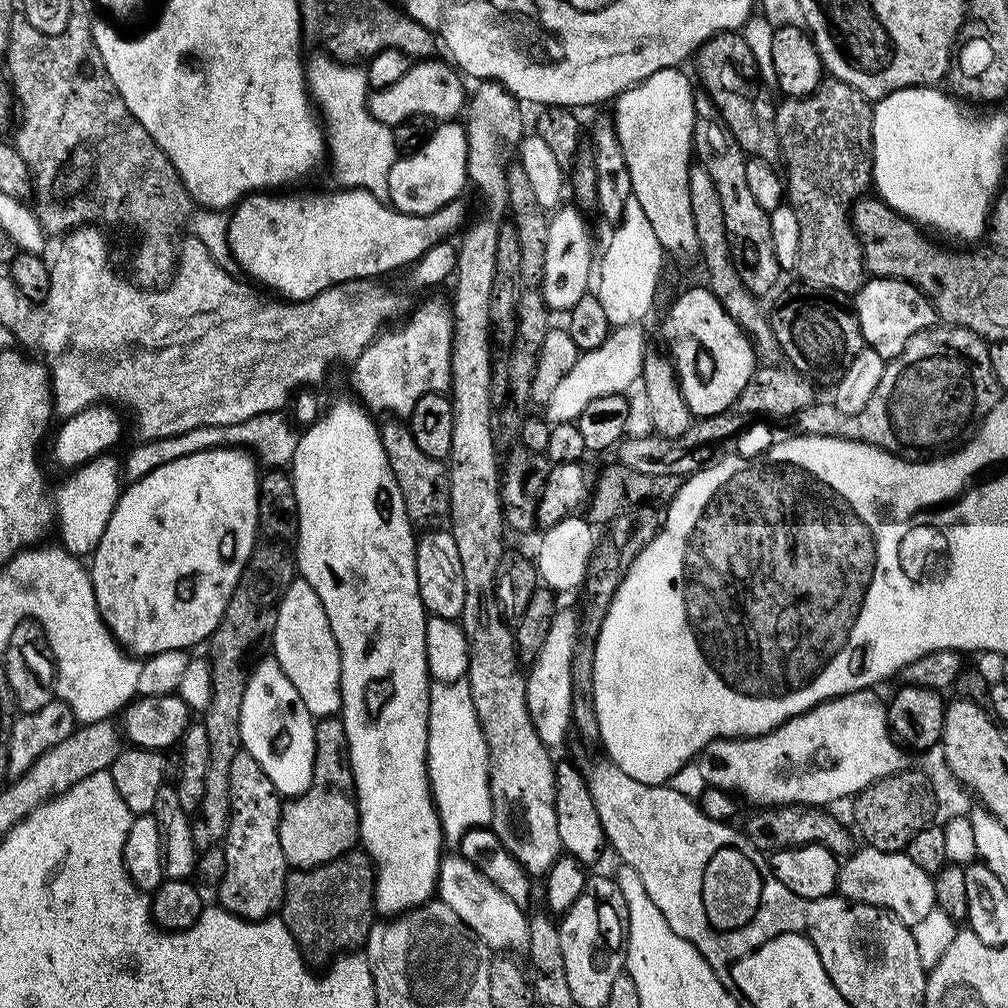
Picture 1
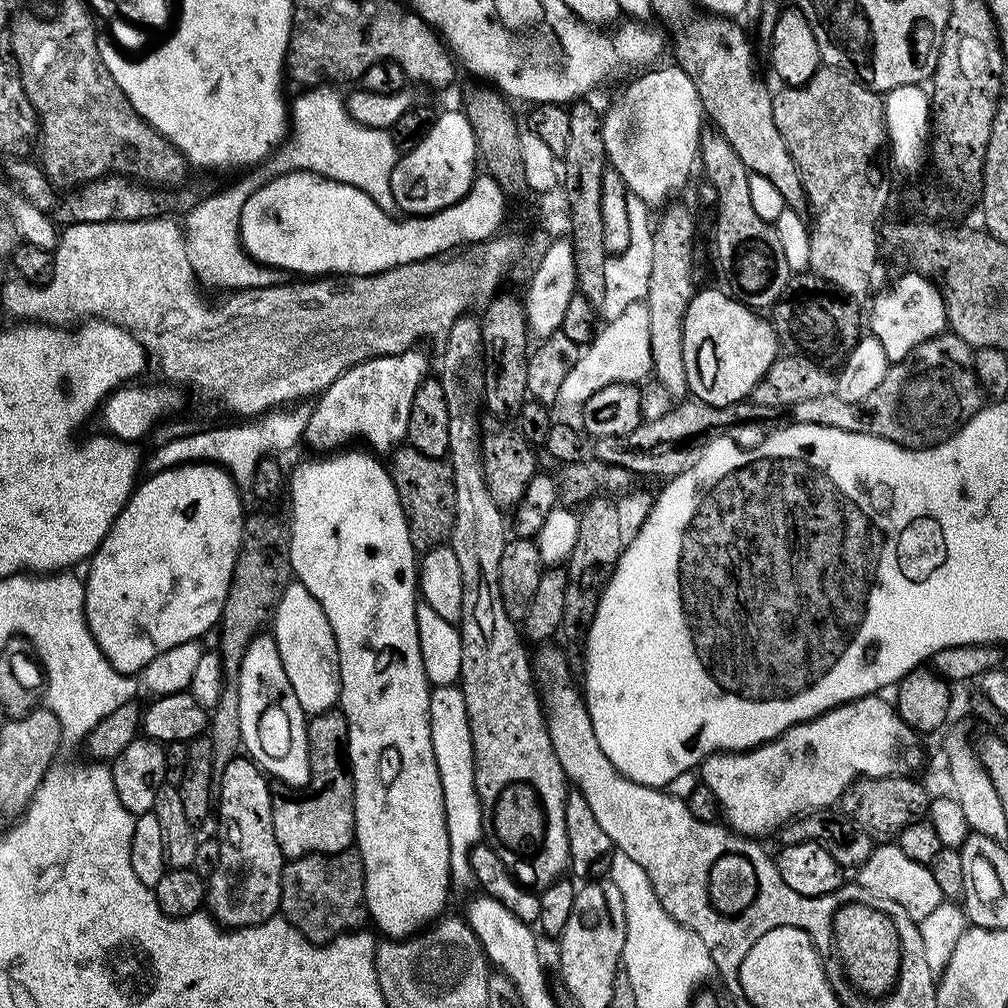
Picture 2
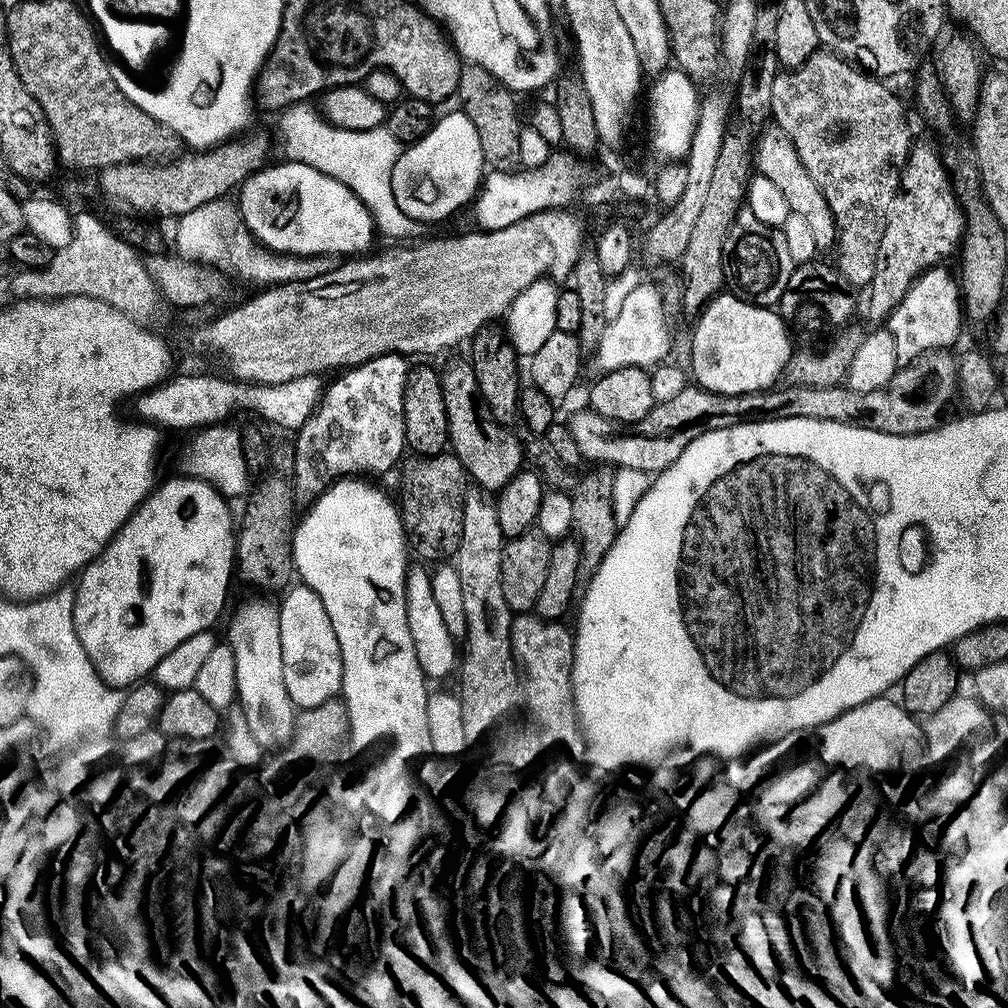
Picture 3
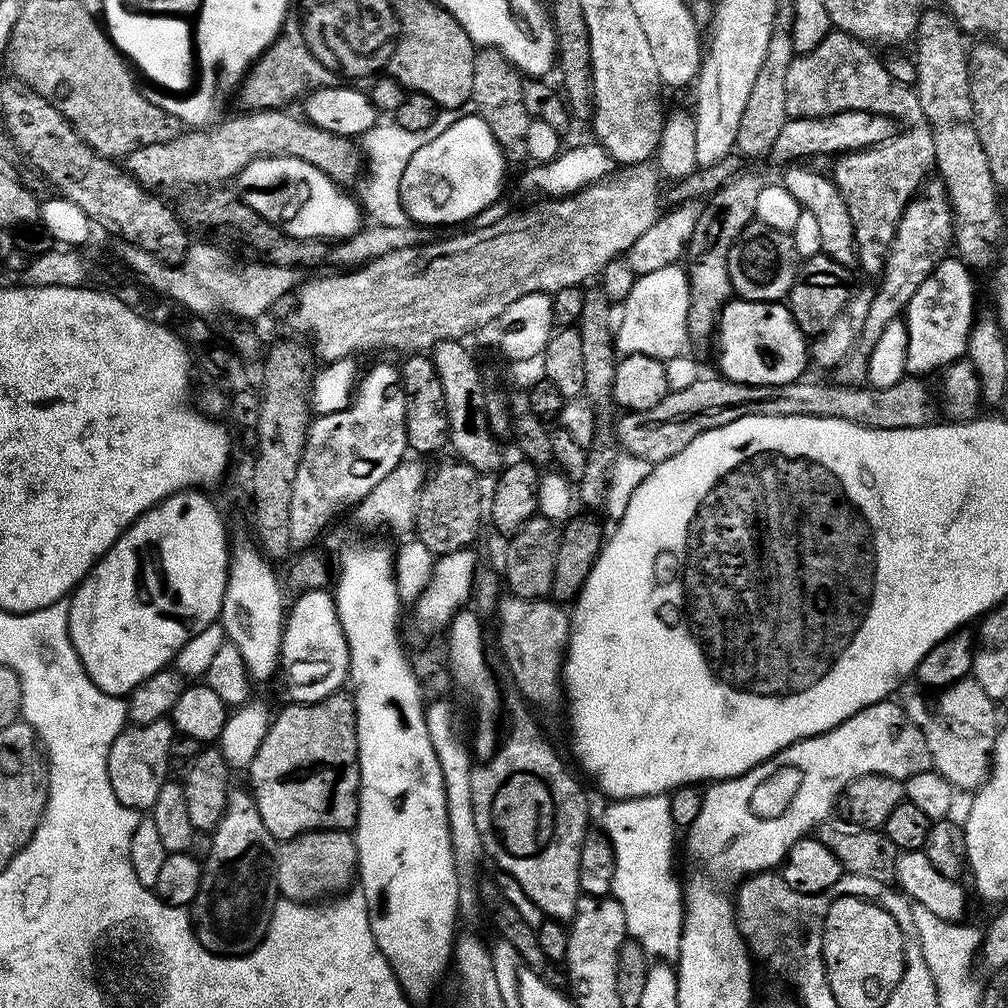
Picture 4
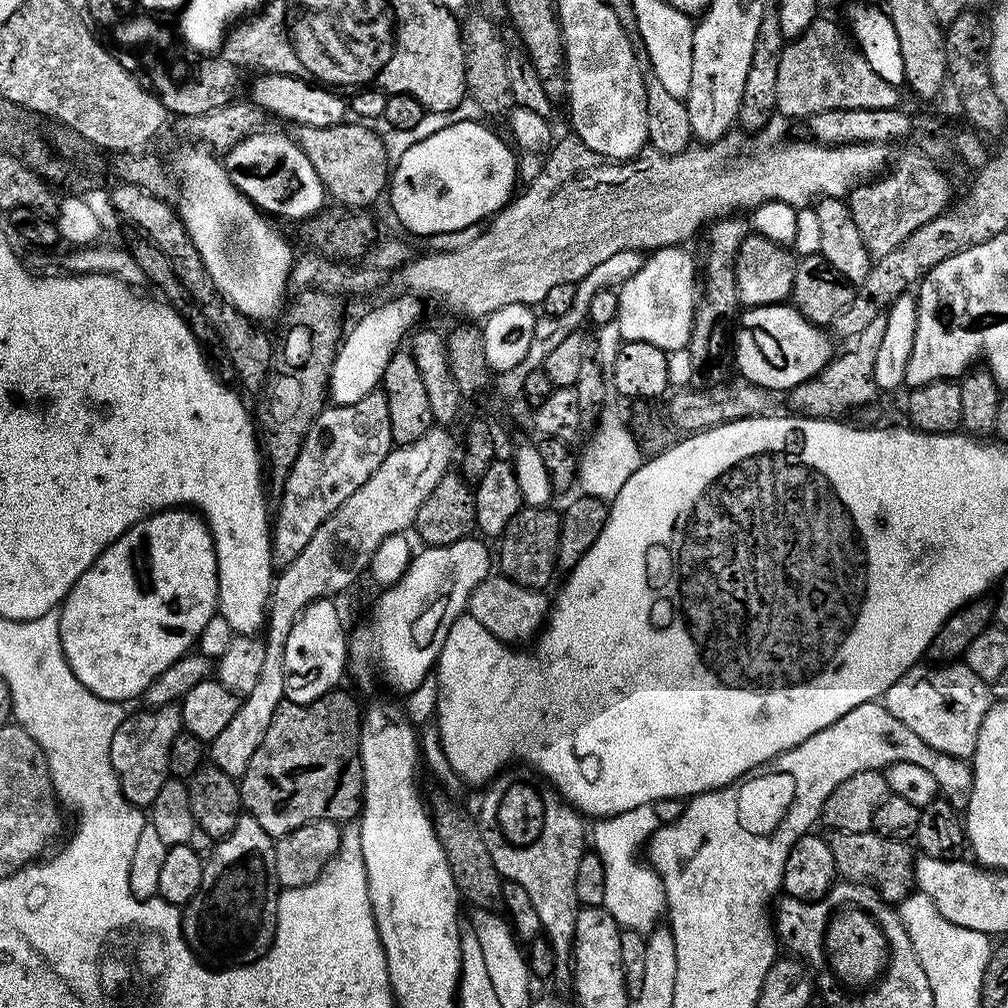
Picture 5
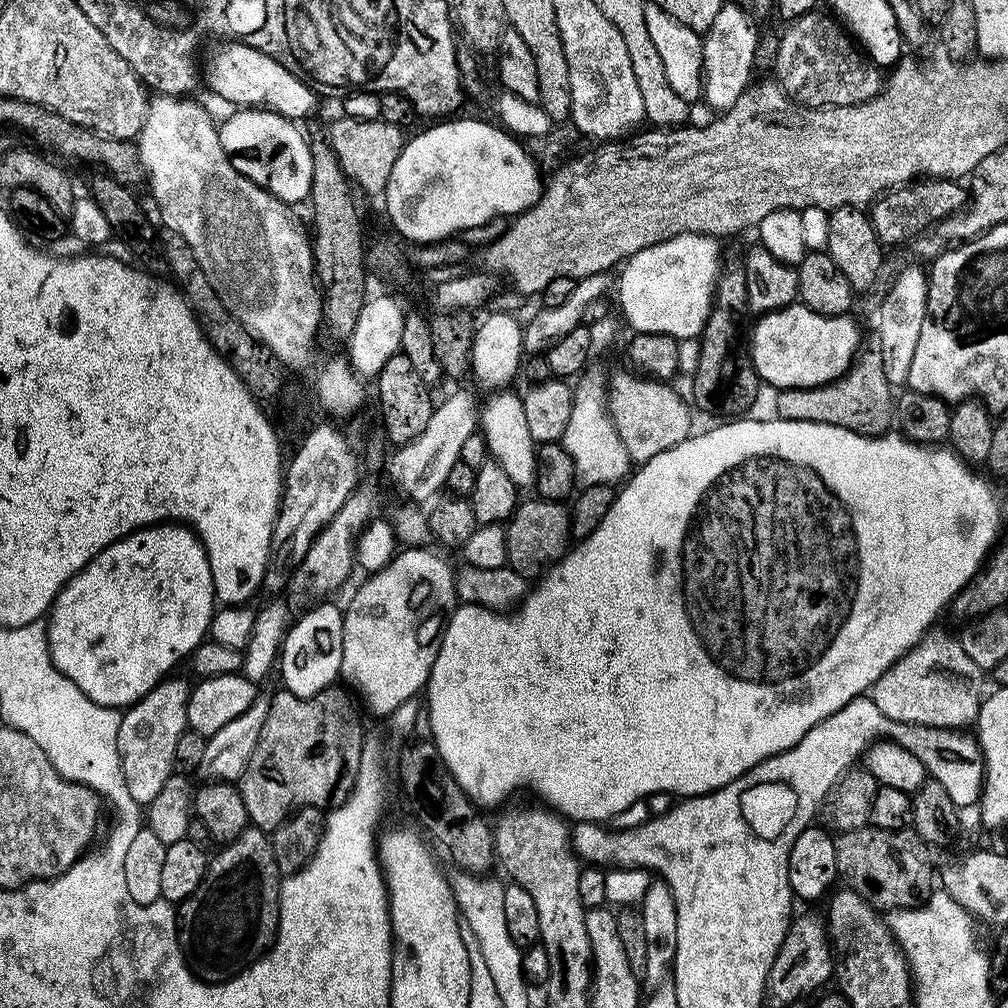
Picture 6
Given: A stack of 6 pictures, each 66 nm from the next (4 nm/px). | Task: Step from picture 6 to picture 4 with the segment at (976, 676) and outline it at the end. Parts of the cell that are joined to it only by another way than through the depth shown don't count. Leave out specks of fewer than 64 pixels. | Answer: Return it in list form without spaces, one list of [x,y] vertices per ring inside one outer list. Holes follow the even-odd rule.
[[[965,678],[937,691],[933,700],[924,696],[912,696],[903,701],[902,707],[922,730],[928,752],[932,756],[932,768],[939,772],[953,789],[975,790],[988,778],[992,747],[996,741],[997,701],[991,700],[982,686],[971,678]]]

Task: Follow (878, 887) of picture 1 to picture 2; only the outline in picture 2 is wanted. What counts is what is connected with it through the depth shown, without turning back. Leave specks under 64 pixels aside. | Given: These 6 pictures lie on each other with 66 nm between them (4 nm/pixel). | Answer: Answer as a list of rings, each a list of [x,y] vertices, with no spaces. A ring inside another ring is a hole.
[[[886,842],[877,845],[866,862],[857,869],[858,882],[865,893],[873,897],[884,899],[884,902],[902,906],[910,918],[916,923],[927,921],[934,910],[936,910],[944,900],[938,882],[934,881],[931,869],[912,859],[907,858],[906,854],[899,845]]]

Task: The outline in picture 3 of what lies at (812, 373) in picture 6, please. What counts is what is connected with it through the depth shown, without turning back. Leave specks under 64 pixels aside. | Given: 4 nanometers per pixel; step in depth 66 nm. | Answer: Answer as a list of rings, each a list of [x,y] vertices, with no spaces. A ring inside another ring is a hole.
[[[727,290],[721,291],[720,295],[715,296],[705,308],[701,308],[700,315],[695,317],[693,324],[696,325],[692,328],[690,376],[707,392],[717,392],[723,396],[741,396],[771,389],[783,377],[784,368],[794,351],[794,345],[788,341],[790,329],[780,317],[779,311],[762,304],[751,304],[745,300],[739,300]]]

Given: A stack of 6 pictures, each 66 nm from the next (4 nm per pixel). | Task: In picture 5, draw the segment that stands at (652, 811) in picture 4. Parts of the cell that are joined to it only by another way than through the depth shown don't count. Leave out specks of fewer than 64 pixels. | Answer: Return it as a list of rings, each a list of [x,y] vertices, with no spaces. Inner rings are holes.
[[[609,816],[607,818],[600,818],[595,821],[596,824],[591,825],[590,836],[596,839],[594,844],[595,851],[600,853],[602,862],[606,866],[606,907],[608,913],[616,920],[621,929],[648,933],[657,923],[656,915],[665,911],[666,905],[664,903],[664,884],[660,881],[660,876],[647,863],[642,862],[636,857],[636,851],[641,851],[642,845],[646,840],[646,832],[640,828],[636,828],[636,824],[632,818],[621,818],[620,816]]]

